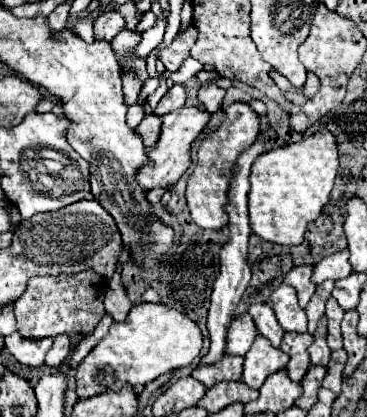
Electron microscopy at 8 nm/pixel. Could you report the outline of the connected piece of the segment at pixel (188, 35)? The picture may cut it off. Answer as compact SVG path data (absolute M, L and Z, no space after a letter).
M188 27L186 31L176 35L172 45L158 51L158 59L164 63L164 67L168 71L178 71L180 65L184 63L184 59L190 57L190 49L196 43L196 37L198 37L196 27Z

